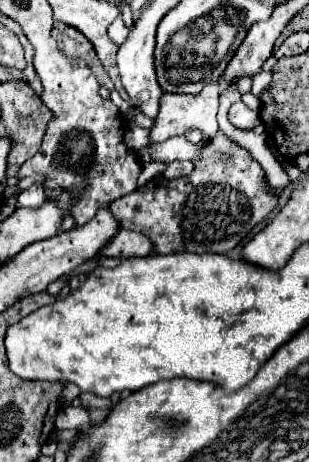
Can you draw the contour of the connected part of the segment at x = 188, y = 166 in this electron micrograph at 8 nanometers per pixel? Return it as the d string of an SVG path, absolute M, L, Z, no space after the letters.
M173 161L173 163L167 165L167 169L165 169L163 175L167 179L177 179L177 177L189 175L191 171L193 171L193 163L191 161Z

